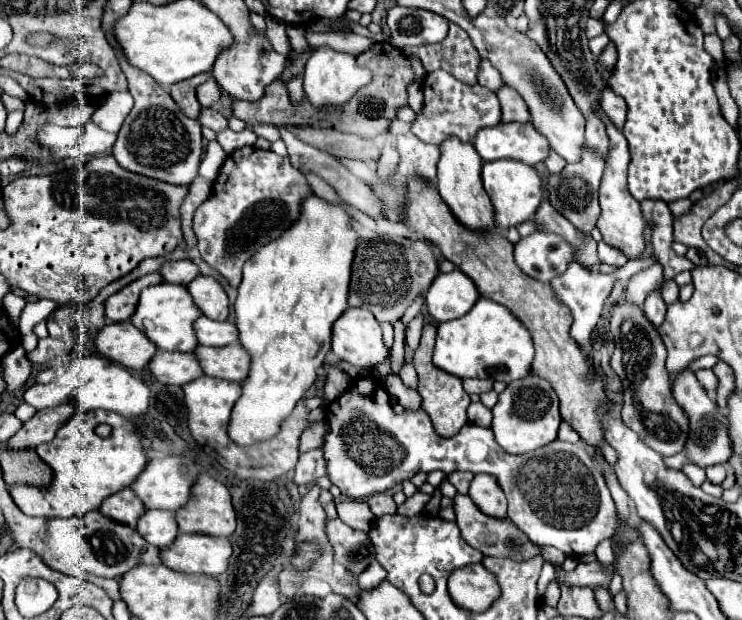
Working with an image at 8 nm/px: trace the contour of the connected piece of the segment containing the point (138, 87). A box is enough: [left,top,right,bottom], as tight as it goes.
[113,51,201,185]

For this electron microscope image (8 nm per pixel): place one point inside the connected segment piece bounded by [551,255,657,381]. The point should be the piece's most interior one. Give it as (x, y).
(583, 291)

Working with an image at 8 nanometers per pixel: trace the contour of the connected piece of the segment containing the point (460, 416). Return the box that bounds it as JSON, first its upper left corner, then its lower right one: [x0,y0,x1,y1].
[413,325,471,437]

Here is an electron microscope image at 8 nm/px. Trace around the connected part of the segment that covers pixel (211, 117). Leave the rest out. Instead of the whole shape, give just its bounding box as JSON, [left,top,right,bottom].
[199,109,227,133]

